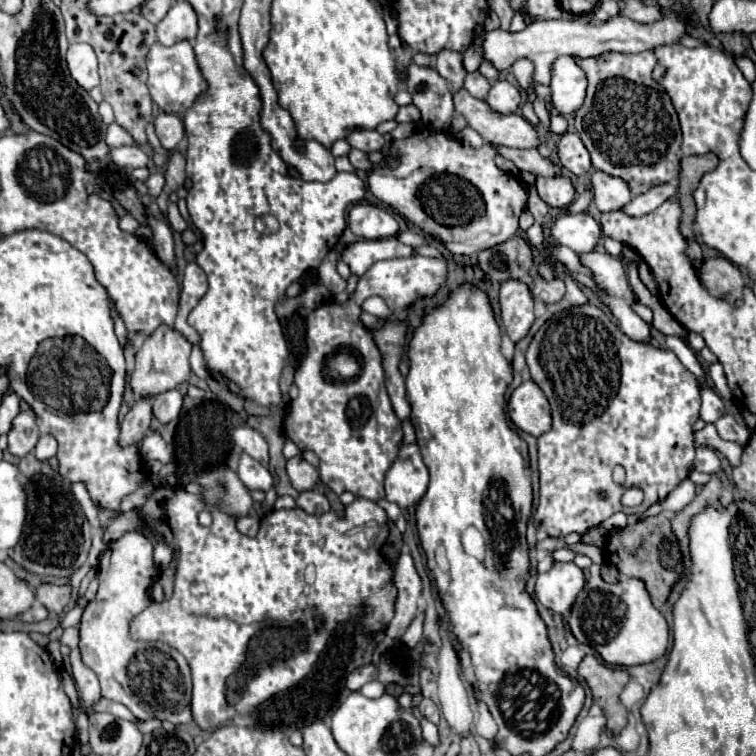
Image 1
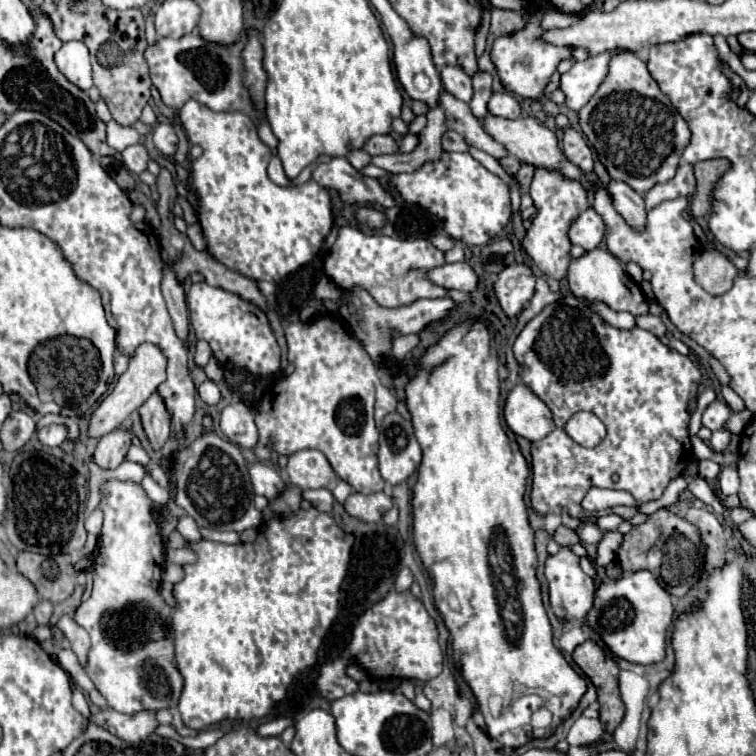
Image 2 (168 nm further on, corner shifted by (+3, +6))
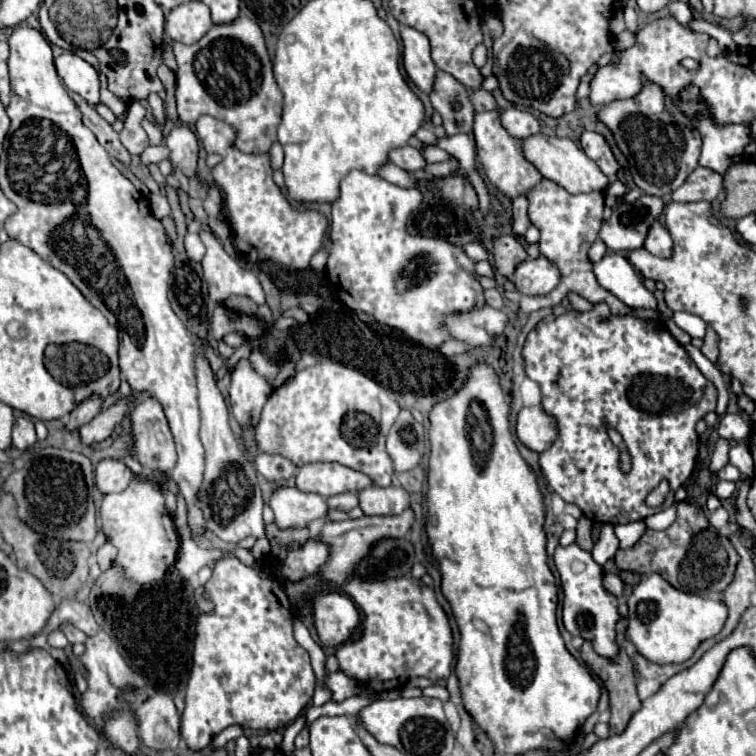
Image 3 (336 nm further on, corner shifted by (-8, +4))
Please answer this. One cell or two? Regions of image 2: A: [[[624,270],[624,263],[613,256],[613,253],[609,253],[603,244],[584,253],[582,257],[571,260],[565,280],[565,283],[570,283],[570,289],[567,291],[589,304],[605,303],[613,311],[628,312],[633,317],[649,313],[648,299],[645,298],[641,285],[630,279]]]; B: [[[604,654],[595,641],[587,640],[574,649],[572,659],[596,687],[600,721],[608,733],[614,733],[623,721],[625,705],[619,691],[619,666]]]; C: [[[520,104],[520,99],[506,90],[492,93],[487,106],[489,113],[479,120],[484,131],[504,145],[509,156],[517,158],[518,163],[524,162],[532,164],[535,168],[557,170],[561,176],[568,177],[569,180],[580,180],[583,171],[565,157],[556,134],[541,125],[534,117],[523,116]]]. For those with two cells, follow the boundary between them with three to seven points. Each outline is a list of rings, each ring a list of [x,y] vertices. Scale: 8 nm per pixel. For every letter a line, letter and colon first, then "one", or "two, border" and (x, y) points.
A: one
B: one
C: two, border (489, 113), (491, 112), (508, 119), (522, 115)

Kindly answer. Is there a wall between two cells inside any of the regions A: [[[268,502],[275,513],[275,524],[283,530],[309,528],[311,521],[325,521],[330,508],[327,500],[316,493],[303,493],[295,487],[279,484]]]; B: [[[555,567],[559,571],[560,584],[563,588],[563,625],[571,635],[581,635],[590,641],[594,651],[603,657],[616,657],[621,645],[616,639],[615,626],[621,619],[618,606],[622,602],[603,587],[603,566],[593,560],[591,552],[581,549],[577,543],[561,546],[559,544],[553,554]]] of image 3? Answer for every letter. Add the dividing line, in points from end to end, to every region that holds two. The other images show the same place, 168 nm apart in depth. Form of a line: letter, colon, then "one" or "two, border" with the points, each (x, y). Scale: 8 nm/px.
A: one
B: one

